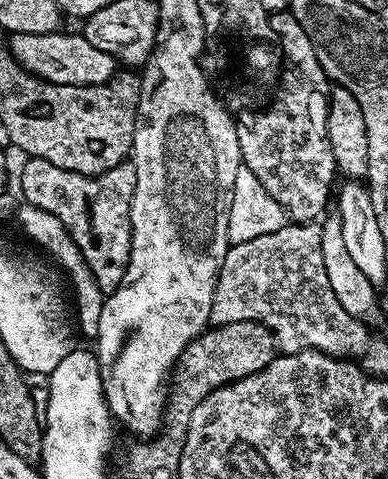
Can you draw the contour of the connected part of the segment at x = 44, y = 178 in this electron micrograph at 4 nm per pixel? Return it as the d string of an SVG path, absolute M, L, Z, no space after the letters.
M28 157L23 161L24 168L20 171L20 191L24 194L23 202L46 209L46 213L54 213L54 217L58 217L58 221L66 225L74 245L78 245L86 265L92 270L92 275L98 281L100 288L117 287L126 273L126 265L130 257L130 241L132 240L130 209L136 184L135 165L130 161L125 161L101 175L83 175L74 173L70 169L58 169L58 165L50 165L50 161L45 159Z

